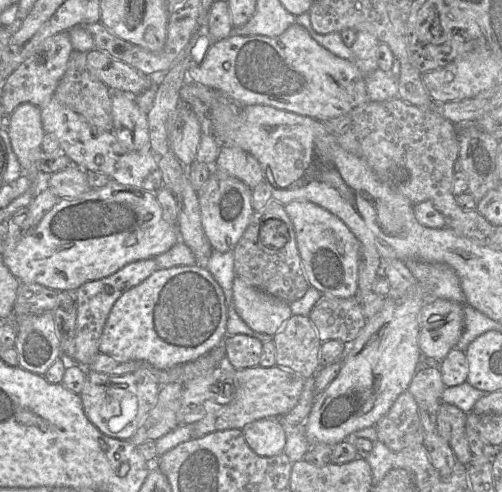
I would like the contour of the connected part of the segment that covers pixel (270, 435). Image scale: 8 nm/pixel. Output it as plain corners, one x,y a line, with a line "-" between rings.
280,418
256,420
243,429
248,446
261,457
272,457
284,452
286,431

